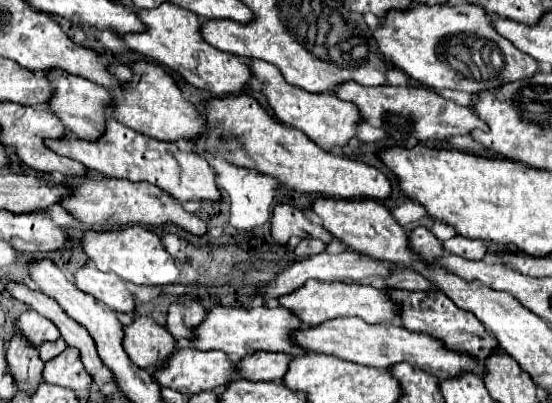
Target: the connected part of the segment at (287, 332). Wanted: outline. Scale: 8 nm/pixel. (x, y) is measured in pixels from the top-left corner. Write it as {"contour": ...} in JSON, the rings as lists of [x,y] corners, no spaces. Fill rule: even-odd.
{"contour":[[[215,306],[211,312],[207,312],[203,324],[195,328],[195,340],[193,346],[197,350],[221,350],[227,356],[235,354],[235,360],[241,360],[245,356],[251,356],[253,352],[287,352],[291,356],[307,354],[295,340],[293,332],[301,330],[305,324],[291,314],[291,310],[283,306],[259,306],[259,308],[227,308],[227,306]]]}

